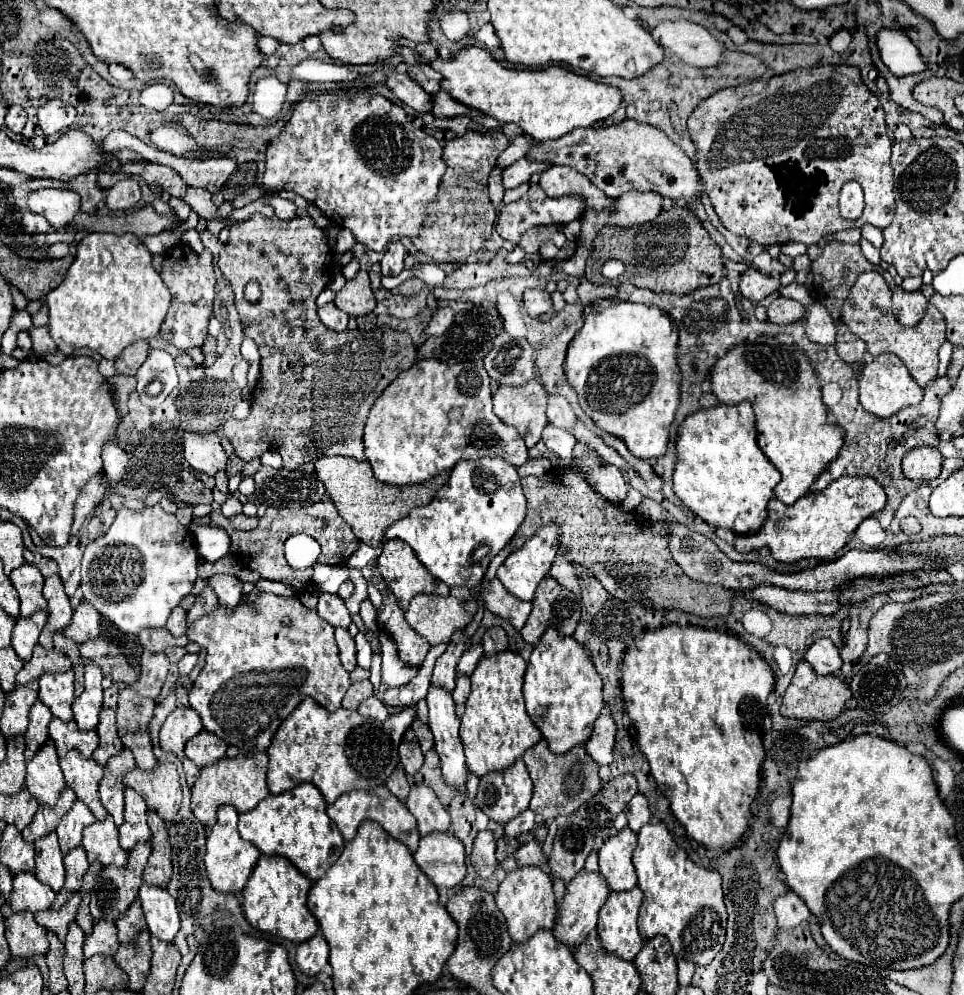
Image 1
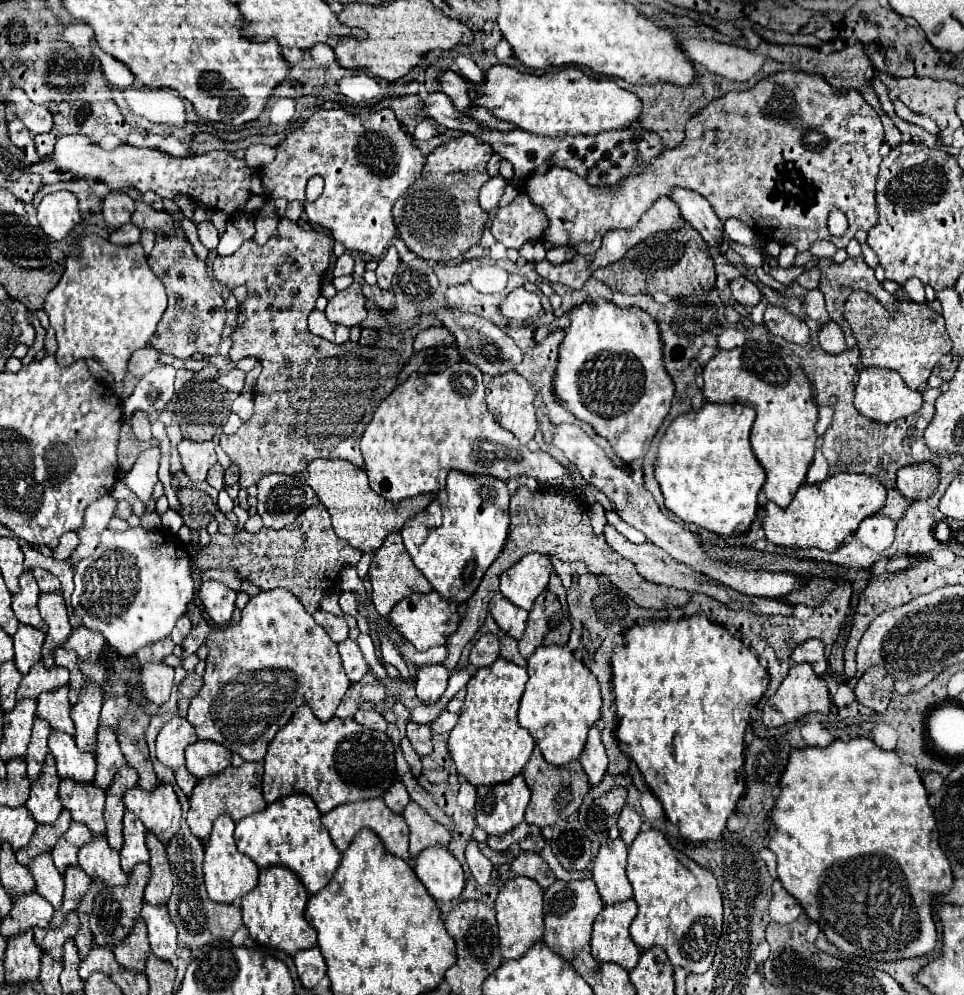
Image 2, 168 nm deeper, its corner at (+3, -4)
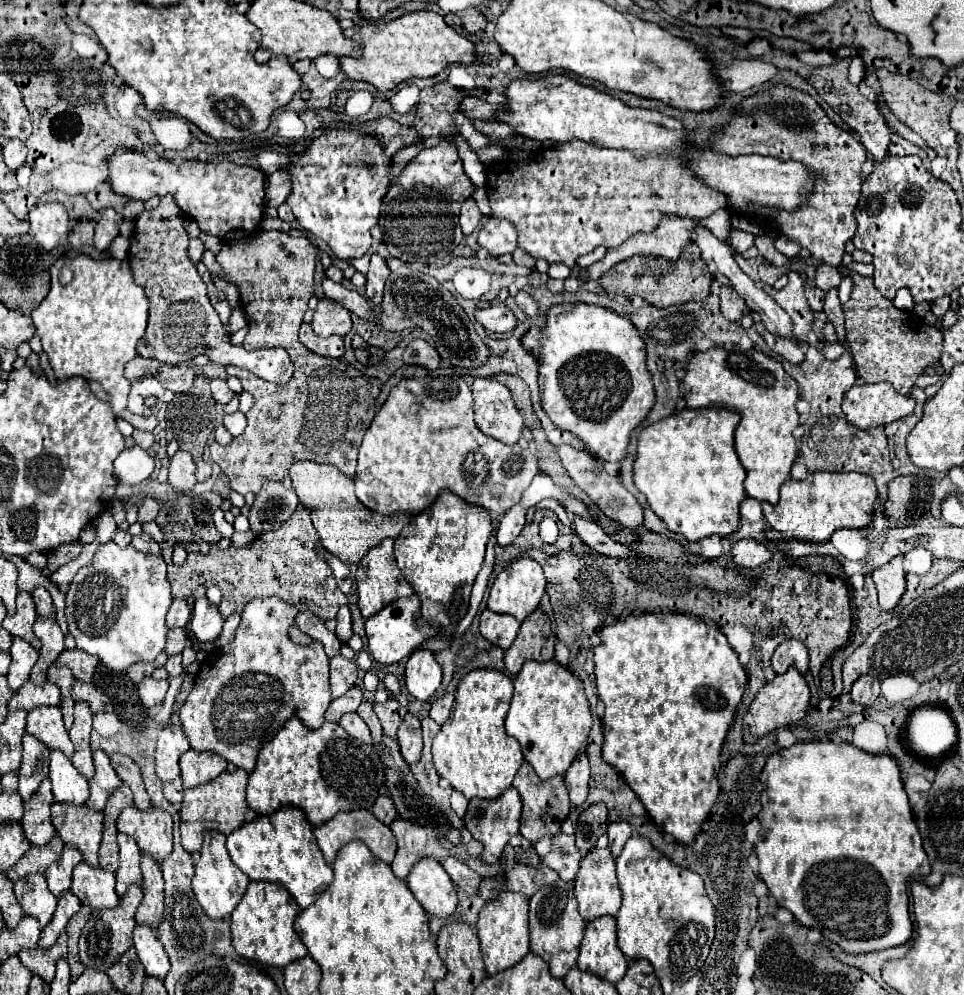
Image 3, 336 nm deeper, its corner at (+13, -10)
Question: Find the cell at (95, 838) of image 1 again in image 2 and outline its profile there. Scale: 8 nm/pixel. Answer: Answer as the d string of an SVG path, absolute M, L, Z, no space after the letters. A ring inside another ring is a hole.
M92 835L92 841L82 845L78 863L90 877L100 877L106 885L126 885L128 881L120 867L118 851L108 845L104 835Z

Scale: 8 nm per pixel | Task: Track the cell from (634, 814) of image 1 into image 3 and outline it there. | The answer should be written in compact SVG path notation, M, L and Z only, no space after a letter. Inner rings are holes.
M614 821L608 825L608 839L610 839L610 851L614 857L620 855L624 843L628 841L628 837L632 835L632 827L626 821Z

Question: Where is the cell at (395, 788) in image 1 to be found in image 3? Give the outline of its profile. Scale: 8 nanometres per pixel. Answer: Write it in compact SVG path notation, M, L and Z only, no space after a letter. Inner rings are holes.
M380 797L376 799L374 807L372 807L372 813L376 815L376 819L380 819L384 825L390 825L394 819L396 819L396 809L394 809L394 803L390 797Z

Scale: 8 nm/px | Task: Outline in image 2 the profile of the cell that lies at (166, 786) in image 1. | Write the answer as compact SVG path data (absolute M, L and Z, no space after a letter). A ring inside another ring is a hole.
M160 783L152 791L138 785L126 789L124 805L162 843L168 843L168 839L180 829L180 803L170 783Z

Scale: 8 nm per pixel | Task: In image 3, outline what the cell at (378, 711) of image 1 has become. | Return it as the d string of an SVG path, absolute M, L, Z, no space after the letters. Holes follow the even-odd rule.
M348 713L348 715L342 715L342 719L338 721L340 727L344 727L348 731L348 735L352 735L354 739L360 739L362 743L366 745L372 745L372 735L370 735L370 729L368 725L358 717L358 713Z

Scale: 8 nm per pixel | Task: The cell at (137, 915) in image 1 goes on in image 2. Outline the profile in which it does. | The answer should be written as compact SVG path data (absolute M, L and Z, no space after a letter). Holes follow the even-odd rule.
M136 919L130 935L122 941L122 945L116 945L114 953L116 953L116 961L122 967L128 967L130 971L144 971L150 945L146 937L146 925L142 919Z

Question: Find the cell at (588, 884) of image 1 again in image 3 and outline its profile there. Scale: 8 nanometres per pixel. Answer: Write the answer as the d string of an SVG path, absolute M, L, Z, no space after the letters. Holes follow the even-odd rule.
M556 879L530 897L530 951L548 963L550 973L556 979L562 979L576 965L584 927L586 923L580 919L570 883Z

